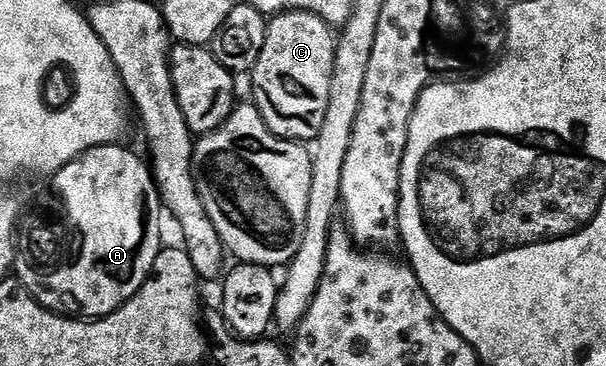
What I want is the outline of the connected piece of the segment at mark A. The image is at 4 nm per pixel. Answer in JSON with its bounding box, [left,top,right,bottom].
[18,143,165,320]

